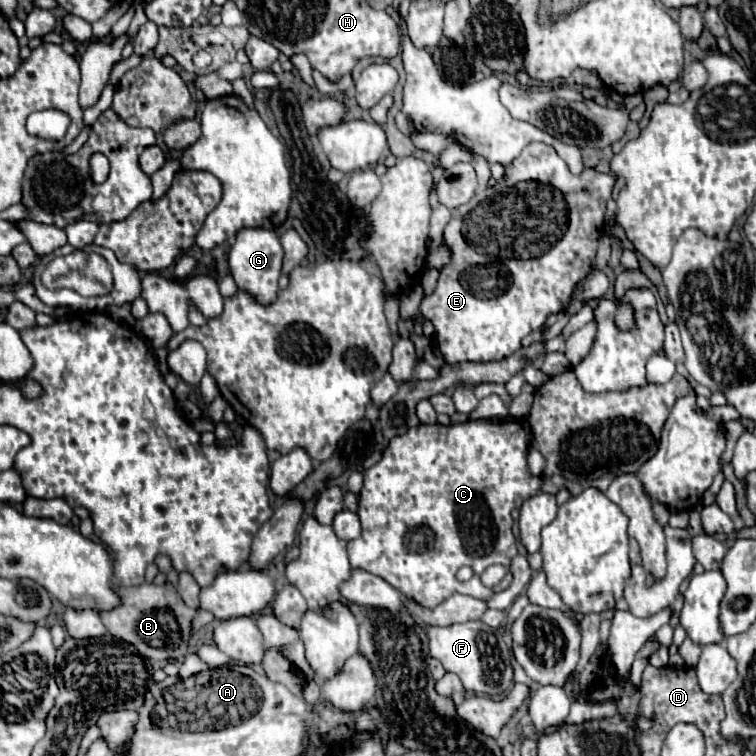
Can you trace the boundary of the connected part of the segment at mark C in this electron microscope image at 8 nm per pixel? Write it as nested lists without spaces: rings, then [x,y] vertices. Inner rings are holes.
[[[470,419],[452,425],[418,425],[406,435],[394,437],[384,449],[382,459],[364,471],[364,487],[360,491],[358,507],[362,535],[348,543],[350,565],[382,577],[426,609],[436,607],[454,593],[486,601],[494,593],[504,591],[512,581],[512,573],[508,573],[496,589],[488,589],[480,581],[480,573],[494,563],[508,565],[518,553],[510,511],[542,489],[542,477],[534,477],[528,471],[526,455],[532,443],[532,433],[522,423],[522,419]],[[462,565],[470,565],[474,569],[474,577],[466,583],[456,579],[456,571]]]

